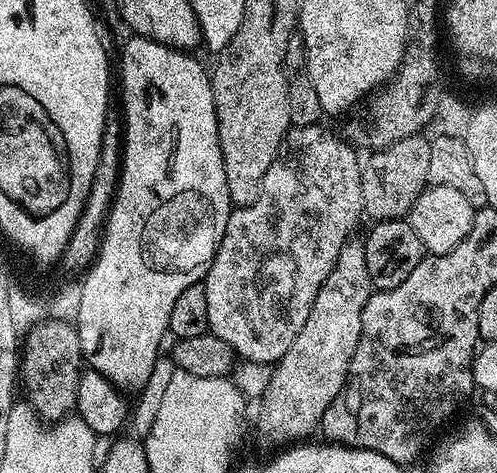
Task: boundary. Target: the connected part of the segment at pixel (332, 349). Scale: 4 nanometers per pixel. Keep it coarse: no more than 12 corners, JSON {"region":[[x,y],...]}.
{"region":[[342,247],[272,370],[256,429],[275,447],[320,428],[344,390],[373,295]]}

